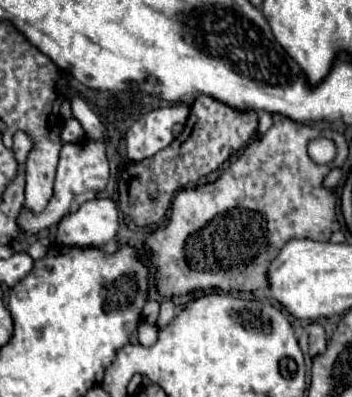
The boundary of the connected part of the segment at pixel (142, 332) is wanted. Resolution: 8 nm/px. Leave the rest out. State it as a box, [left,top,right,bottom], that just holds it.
[139,322,157,346]

